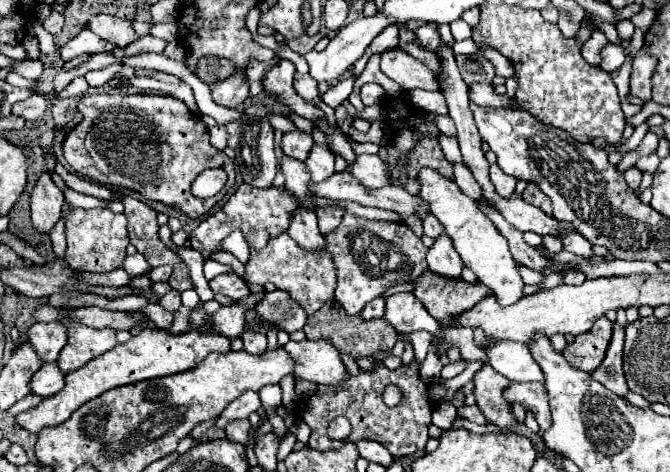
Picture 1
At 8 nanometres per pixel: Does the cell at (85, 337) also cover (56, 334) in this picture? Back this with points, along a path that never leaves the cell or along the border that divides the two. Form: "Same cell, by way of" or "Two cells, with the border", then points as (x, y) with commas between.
Two cells, with the border (56, 363), (63, 346), (67, 345), (68, 340), (67, 329), (60, 321)

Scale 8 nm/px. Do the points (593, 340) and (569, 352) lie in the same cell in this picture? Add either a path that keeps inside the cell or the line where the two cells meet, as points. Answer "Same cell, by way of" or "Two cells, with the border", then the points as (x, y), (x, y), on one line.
Same cell, by way of (587, 342)

